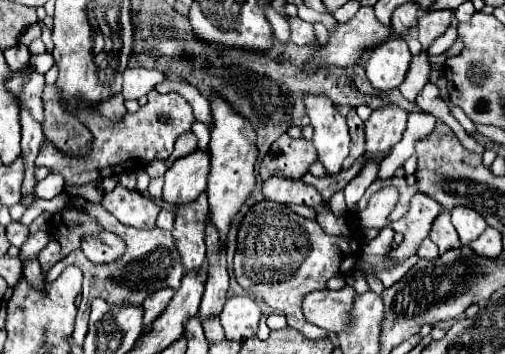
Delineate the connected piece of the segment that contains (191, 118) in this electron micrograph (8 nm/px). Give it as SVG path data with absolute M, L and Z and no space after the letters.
M151 90L147 94L147 104L141 106L135 114L127 114L121 122L111 122L105 116L97 114L91 108L79 110L79 120L91 130L93 134L93 150L87 158L67 158L63 156L55 146L43 144L41 152L35 160L35 166L45 166L53 174L61 174L65 178L67 186L85 186L89 182L101 182L103 178L117 176L131 166L135 170L144 168L151 160L167 160L173 152L173 146L181 134L191 132L191 126L195 122L195 114L191 104L171 92L171 94L159 94L157 90Z

